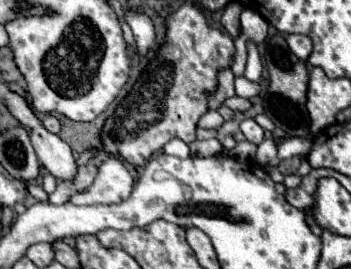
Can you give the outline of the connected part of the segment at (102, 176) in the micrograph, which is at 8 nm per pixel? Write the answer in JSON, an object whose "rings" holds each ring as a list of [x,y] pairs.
{"rings":[[[108,157],[100,167],[94,183],[72,195],[70,201],[74,205],[94,205],[94,203],[120,203],[130,197],[134,179],[128,173],[124,161],[120,157]]]}

